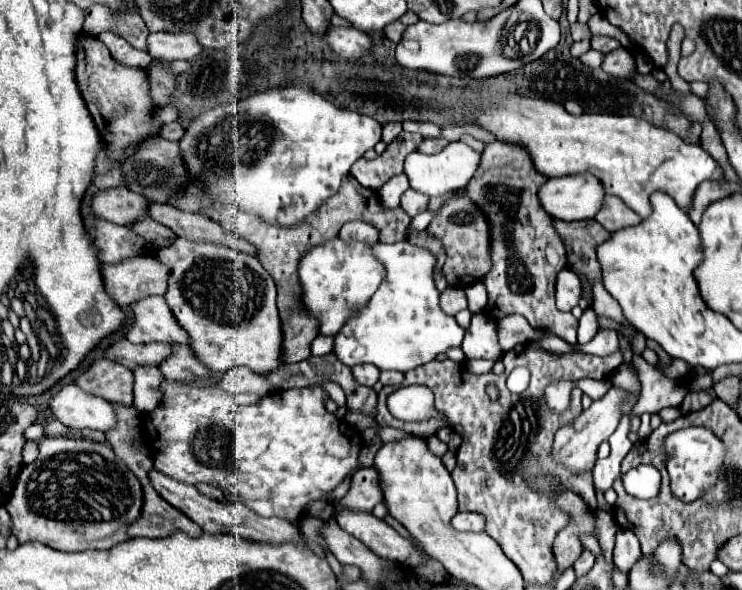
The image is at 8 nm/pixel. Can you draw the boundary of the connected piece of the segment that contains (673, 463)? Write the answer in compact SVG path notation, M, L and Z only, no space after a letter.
M688 427L688 429L680 429L666 437L666 451L670 453L666 467L670 473L672 493L678 499L690 503L716 483L718 469L726 455L726 445L706 427Z

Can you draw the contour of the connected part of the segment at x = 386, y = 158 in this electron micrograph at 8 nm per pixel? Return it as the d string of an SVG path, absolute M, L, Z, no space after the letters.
M402 131L382 155L376 155L374 159L360 159L356 165L352 165L352 175L358 179L360 185L378 191L390 177L402 173L404 157L412 151L416 151L422 137L418 133L406 133Z

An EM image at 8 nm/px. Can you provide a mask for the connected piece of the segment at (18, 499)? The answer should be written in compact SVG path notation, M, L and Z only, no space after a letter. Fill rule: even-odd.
M64 435L64 437L44 437L38 445L40 445L38 459L34 463L30 463L30 465L24 465L24 469L20 471L20 477L16 481L16 487L12 491L12 497L6 503L6 511L12 517L12 533L18 537L18 543L42 541L44 545L48 545L52 549L58 549L58 551L86 551L86 549L110 549L110 547L126 541L128 539L126 529L128 529L128 525L132 521L136 521L140 517L144 495L142 495L142 485L140 485L138 477L114 455L112 447L106 445L106 443L92 441L92 439L80 439L80 437L68 437L68 435Z

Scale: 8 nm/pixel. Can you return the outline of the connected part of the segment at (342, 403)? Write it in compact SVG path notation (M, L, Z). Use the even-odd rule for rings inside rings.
M322 383L322 387L328 391L330 399L332 399L338 407L346 407L346 395L344 395L344 391L342 391L336 383Z

